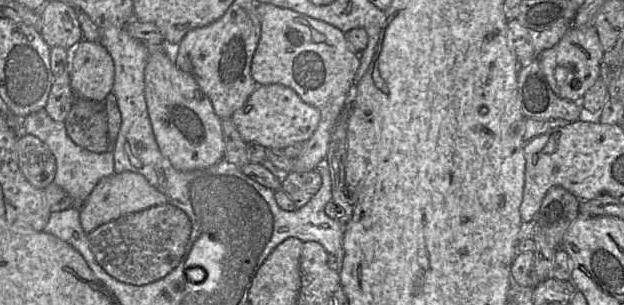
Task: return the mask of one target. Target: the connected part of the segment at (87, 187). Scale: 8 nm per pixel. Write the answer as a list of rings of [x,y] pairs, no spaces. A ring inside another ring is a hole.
[[[44,108],[22,119],[22,133],[36,136],[48,146],[56,160],[53,183],[71,196],[76,207],[81,207],[101,179],[114,173],[113,150],[93,153],[76,145],[67,135],[65,122],[53,120]]]

